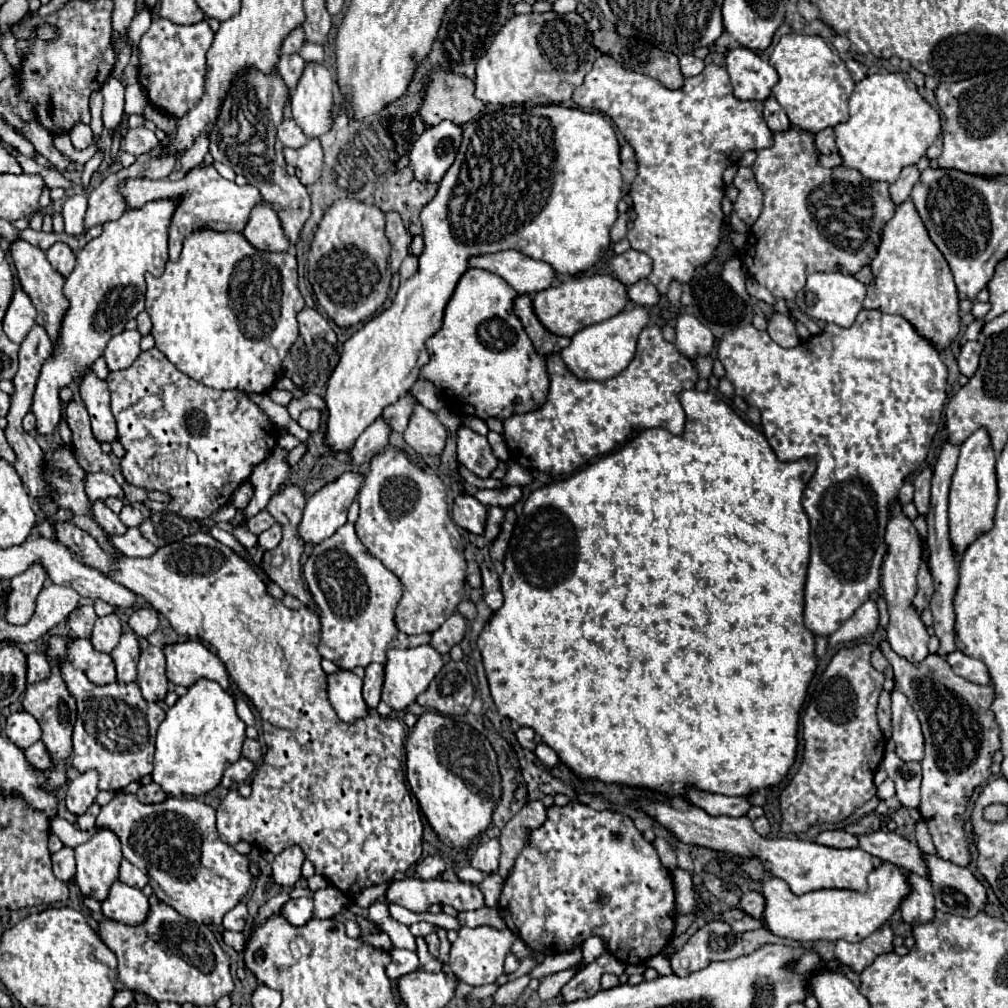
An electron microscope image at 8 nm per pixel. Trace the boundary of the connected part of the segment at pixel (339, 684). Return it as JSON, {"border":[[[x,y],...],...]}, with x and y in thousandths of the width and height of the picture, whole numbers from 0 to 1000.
{"border":[[[337,664],[335,668],[323,670],[325,695],[343,717],[349,717],[365,707],[365,701],[359,693],[359,674],[349,666]]]}

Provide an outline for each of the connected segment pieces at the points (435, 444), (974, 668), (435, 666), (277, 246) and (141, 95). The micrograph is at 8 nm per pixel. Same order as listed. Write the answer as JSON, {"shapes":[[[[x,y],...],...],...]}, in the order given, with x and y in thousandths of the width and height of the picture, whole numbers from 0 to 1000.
{"shapes":[[[[411,402],[411,414],[407,414],[407,422],[401,428],[401,438],[419,453],[423,451],[438,451],[442,443],[444,428],[435,418],[433,410],[423,406],[421,402]]],[[[944,646],[938,650],[938,656],[940,660],[944,662],[944,666],[964,678],[970,678],[970,680],[978,680],[982,678],[982,670],[980,670],[980,664],[978,660],[972,656],[972,654],[966,654],[966,652],[960,652],[956,650],[954,646]]],[[[417,640],[411,644],[387,644],[385,656],[381,662],[383,674],[379,682],[379,695],[389,703],[401,703],[413,695],[413,691],[427,680],[431,670],[438,664],[438,652],[429,640]]],[[[266,201],[254,203],[248,211],[248,219],[244,221],[240,233],[254,245],[262,249],[286,249],[288,241],[282,235],[276,213]]],[[[135,82],[135,84],[129,84],[125,86],[125,106],[123,110],[127,114],[143,114],[145,106],[147,106],[147,96],[145,96],[145,90]]]]}

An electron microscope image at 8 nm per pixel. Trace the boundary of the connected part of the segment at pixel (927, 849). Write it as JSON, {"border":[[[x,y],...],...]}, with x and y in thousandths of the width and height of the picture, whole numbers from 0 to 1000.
{"border":[[[914,813],[910,816],[908,828],[911,840],[916,846],[929,847],[929,842],[926,838],[921,819],[917,813]]]}

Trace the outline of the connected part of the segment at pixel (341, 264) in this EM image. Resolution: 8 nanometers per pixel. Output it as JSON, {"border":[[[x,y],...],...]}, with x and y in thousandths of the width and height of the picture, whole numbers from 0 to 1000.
{"border":[[[341,195],[341,197],[331,199],[325,205],[325,209],[321,211],[321,215],[312,231],[308,251],[306,251],[306,277],[310,281],[315,303],[337,324],[347,324],[347,322],[367,316],[385,295],[389,271],[385,265],[387,241],[385,241],[381,227],[383,227],[383,213],[379,207],[375,207],[373,203],[363,203],[355,197]]]}

